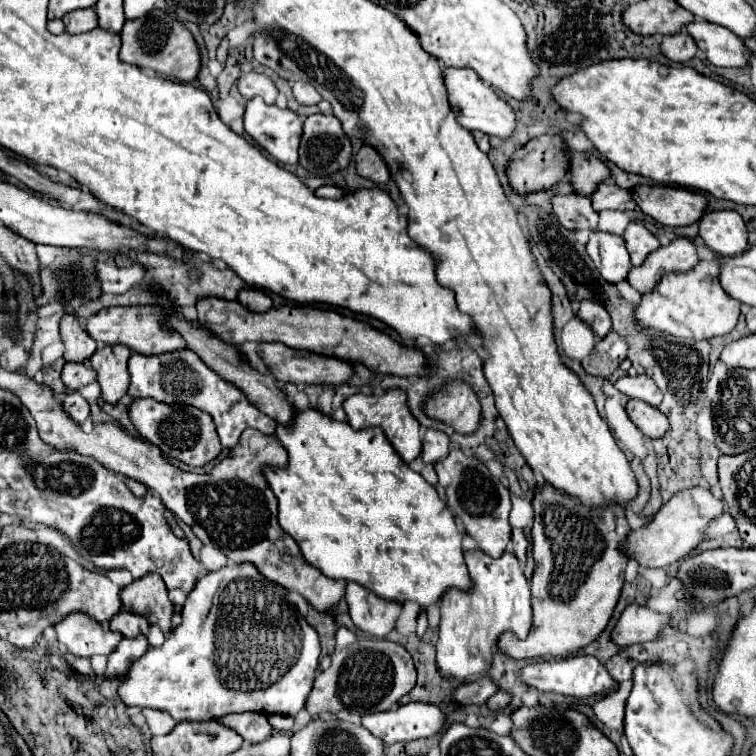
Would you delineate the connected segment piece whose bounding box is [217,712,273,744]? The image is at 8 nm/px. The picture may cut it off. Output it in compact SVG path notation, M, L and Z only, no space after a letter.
M243 712L243 714L231 714L231 716L223 716L223 720L217 720L219 724L235 730L239 736L243 736L243 740L247 742L261 742L265 740L273 728L267 722L267 716L259 714L259 712Z

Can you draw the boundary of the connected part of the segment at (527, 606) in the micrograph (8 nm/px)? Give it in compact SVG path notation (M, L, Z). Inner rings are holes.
M475 550L465 552L465 562L475 588L459 592L449 590L443 596L439 640L435 646L441 676L459 682L489 672L493 654L497 652L497 640L503 632L513 632L523 640L531 628L531 590L519 560L509 552L495 560L481 550Z

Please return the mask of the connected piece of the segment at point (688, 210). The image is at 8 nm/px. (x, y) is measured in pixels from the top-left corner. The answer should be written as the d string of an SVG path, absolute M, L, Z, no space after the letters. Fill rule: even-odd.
M639 186L633 192L637 206L663 226L689 226L699 222L707 208L707 198L675 186Z

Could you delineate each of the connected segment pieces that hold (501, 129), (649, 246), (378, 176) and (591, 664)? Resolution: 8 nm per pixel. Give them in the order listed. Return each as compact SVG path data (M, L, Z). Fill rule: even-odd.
M445 68L443 72L445 78L445 86L447 86L447 94L449 94L449 102L451 108L457 116L457 122L467 128L467 130L481 130L489 136L497 136L497 138L511 138L517 126L515 120L515 112L513 108L501 100L495 90L491 86L487 86L471 68Z
M631 222L623 234L627 252L631 256L631 266L641 266L649 252L657 250L661 244L659 240L639 222Z
M363 146L357 154L357 174L363 178L369 178L375 184L385 184L391 180L391 174L387 172L387 164L383 164L383 158L379 158L379 152L371 146Z
M585 654L529 664L519 672L519 676L525 684L537 688L539 692L557 692L557 694L579 698L579 700L603 696L603 694L615 692L619 688L619 684L615 680L611 680L611 674L607 672L605 664L601 664L595 656L585 656Z

